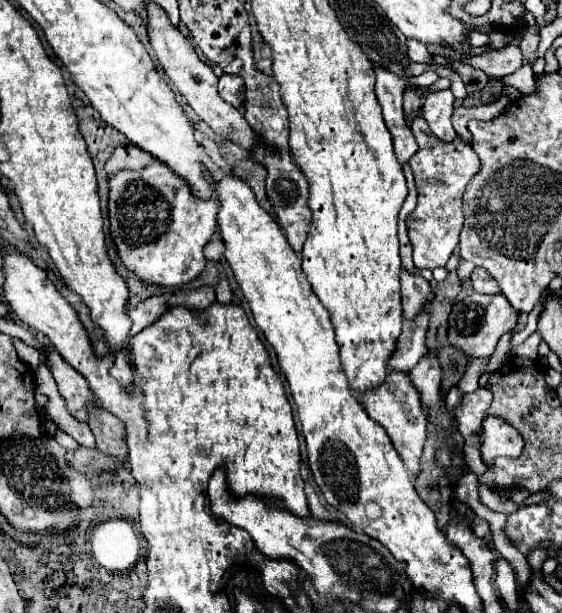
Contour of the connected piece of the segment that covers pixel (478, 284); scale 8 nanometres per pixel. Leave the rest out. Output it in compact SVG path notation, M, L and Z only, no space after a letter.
M476 267L470 279L472 279L474 291L478 291L478 293L488 293L488 295L498 295L500 293L498 283L482 267Z

